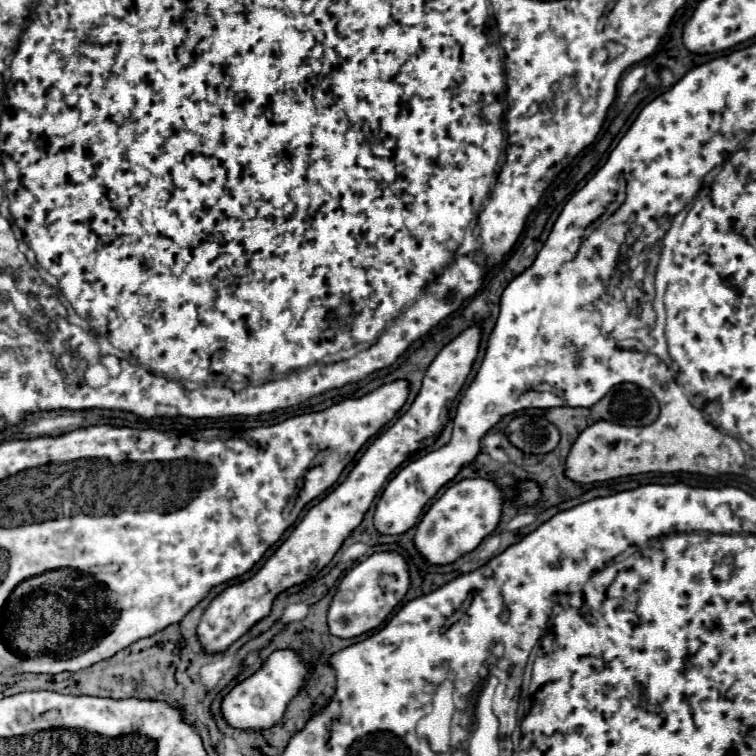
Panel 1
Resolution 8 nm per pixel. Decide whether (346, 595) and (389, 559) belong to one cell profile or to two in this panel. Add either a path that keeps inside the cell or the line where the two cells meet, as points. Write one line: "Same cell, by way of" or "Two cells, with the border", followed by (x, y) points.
Same cell, by way of (344, 593)

